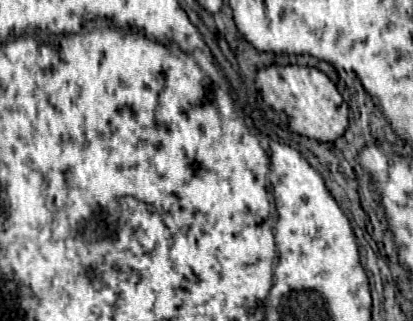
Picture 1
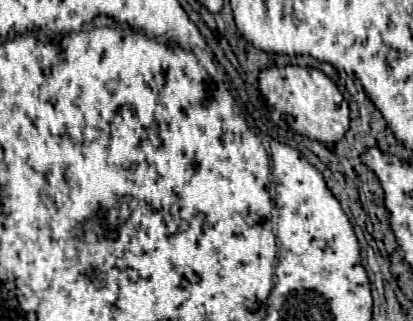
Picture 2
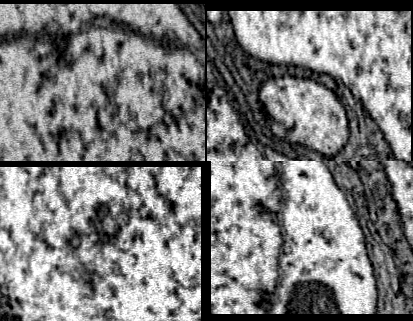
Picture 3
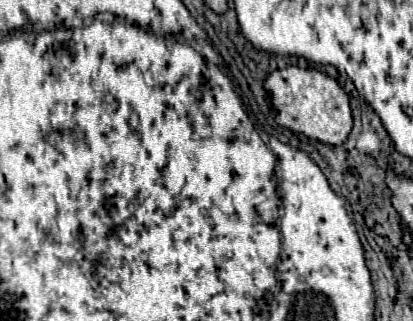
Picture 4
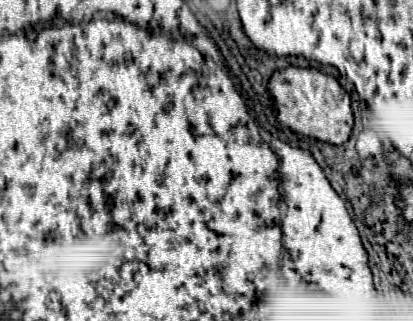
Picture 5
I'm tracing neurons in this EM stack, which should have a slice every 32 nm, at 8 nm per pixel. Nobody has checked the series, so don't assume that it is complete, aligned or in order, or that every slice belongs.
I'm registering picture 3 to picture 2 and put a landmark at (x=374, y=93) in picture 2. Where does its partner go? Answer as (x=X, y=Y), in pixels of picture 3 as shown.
(x=371, y=103)

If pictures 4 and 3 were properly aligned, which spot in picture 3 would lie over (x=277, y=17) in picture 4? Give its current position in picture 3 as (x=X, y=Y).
(x=274, y=27)

